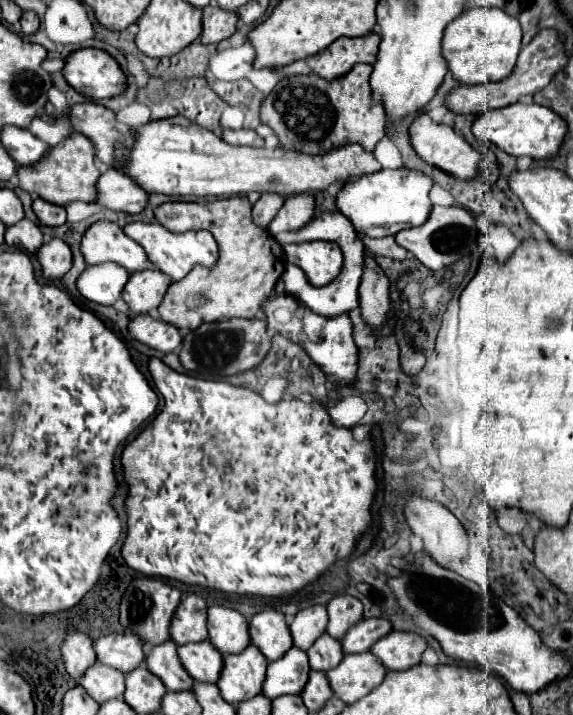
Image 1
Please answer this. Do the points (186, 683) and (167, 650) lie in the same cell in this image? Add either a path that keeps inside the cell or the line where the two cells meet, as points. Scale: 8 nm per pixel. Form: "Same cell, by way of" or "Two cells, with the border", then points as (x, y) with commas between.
Same cell, by way of (186, 681)

